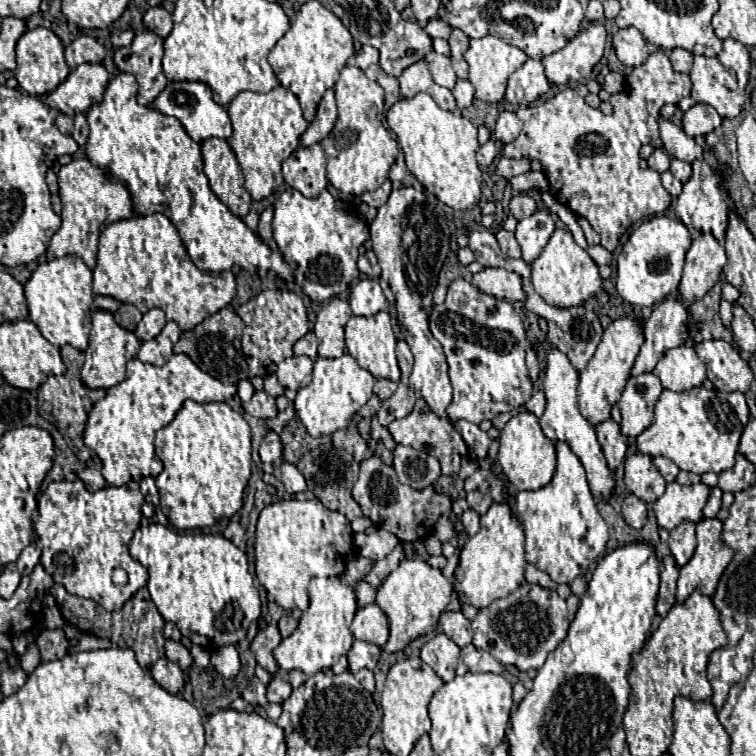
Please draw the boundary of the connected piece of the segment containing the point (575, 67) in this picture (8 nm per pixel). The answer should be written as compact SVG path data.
M584 22L582 30L558 52L542 58L542 64L544 64L544 70L546 70L546 78L552 82L552 84L568 84L572 80L576 82L582 82L584 78L590 76L592 68L600 62L602 58L602 52L604 52L604 44L606 44L606 28L600 24L600 22Z

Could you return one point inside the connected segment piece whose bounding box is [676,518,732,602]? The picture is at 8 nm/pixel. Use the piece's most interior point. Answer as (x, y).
(711, 557)

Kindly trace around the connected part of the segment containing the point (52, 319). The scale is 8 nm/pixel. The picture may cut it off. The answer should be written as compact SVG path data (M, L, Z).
M78 256L52 258L40 264L30 280L24 284L24 294L28 300L30 320L40 328L42 336L54 344L70 344L78 350L86 350L90 334L90 308L94 302L92 294L92 270Z

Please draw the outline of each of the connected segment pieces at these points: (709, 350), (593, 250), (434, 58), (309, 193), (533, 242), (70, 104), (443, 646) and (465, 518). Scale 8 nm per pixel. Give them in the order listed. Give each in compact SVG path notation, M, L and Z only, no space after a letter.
M704 340L694 346L698 358L708 366L708 380L720 392L748 392L754 372L748 362L724 340Z
M588 246L588 254L590 254L590 258L592 258L598 266L610 264L610 260L612 260L612 254L610 254L606 248L602 248L602 246Z
M428 52L426 54L426 64L428 64L428 70L432 72L432 78L438 86L444 86L444 88L450 88L450 90L454 88L458 78L456 78L456 72L454 72L448 56Z
M320 144L298 148L282 162L284 182L306 198L316 198L328 184L326 156Z
M536 210L532 216L522 218L516 226L516 240L522 248L522 260L532 262L542 248L546 246L548 238L554 232L554 220L548 210Z
M82 64L46 96L46 104L70 116L74 116L74 112L86 112L92 104L104 98L108 82L110 72L104 64Z
M436 634L432 640L428 640L422 650L420 658L444 680L450 682L454 678L454 670L458 666L458 654L460 648L444 634Z
M466 510L462 514L462 524L464 524L468 536L474 536L480 530L480 514L476 514L474 510Z

